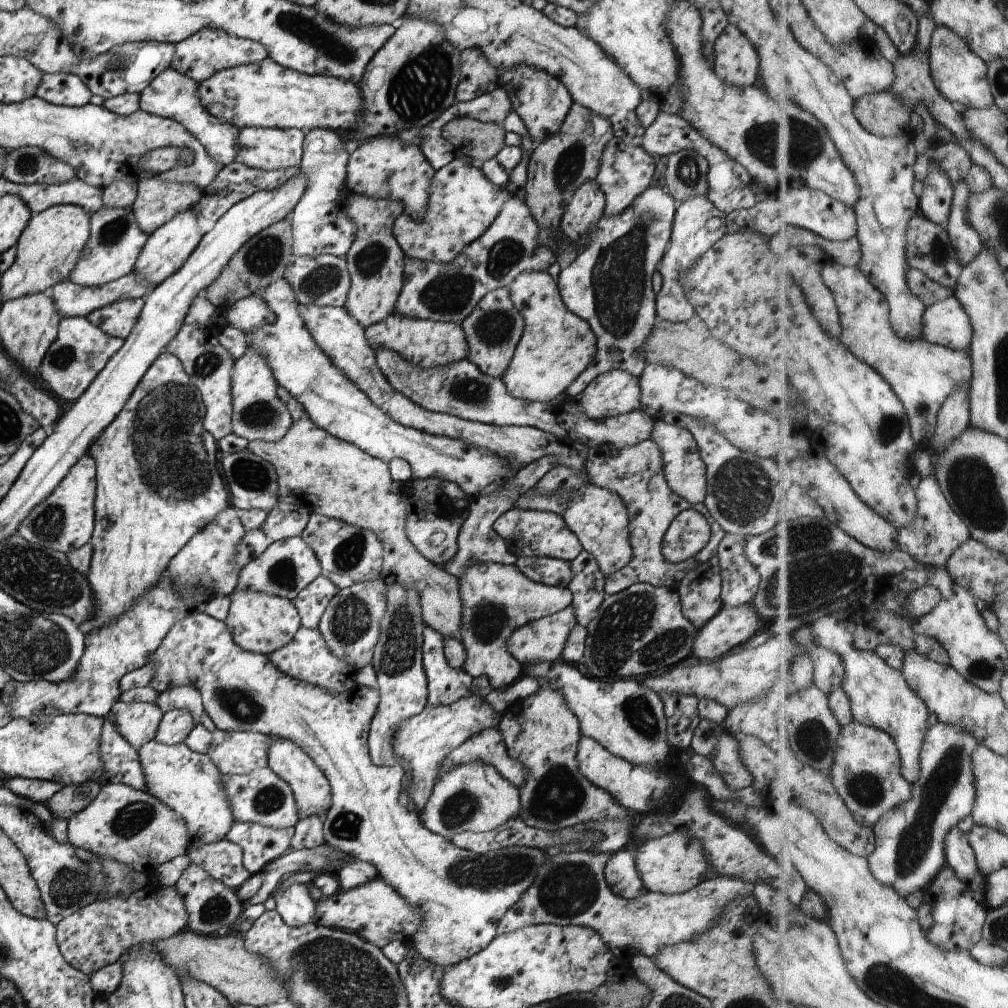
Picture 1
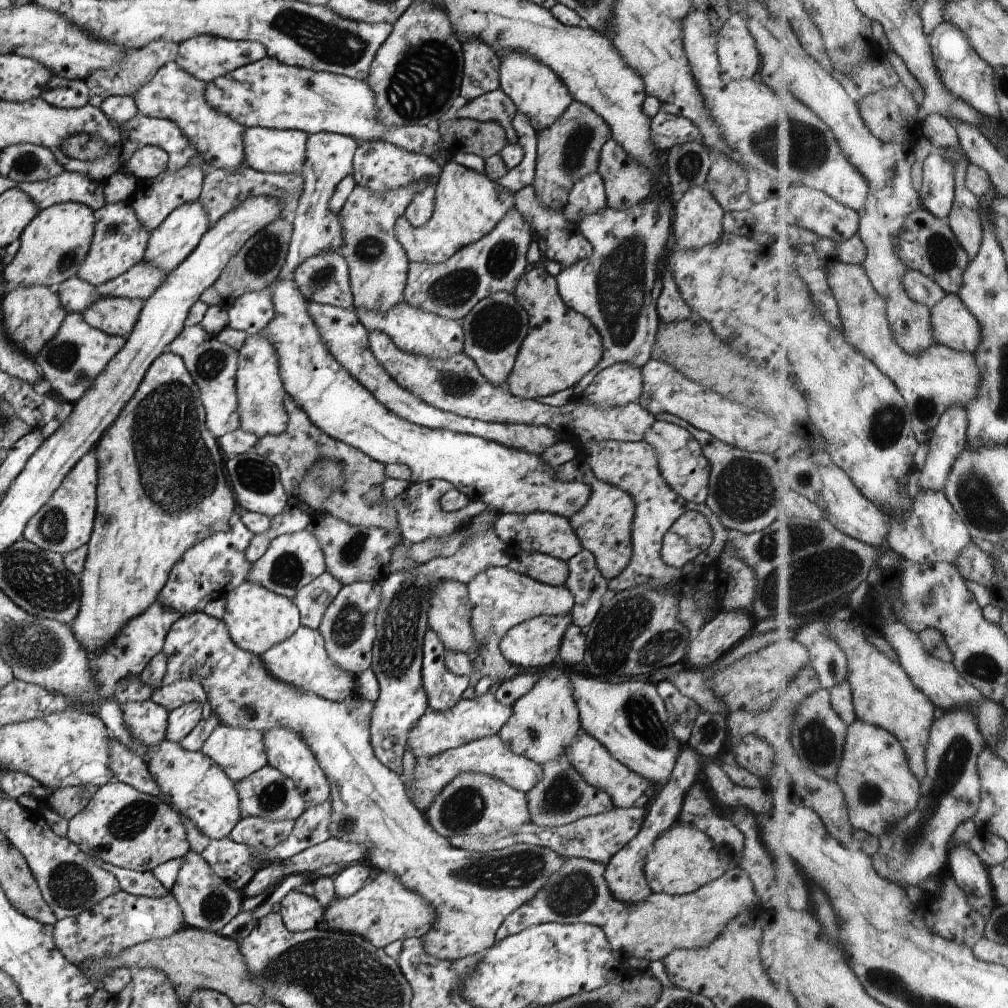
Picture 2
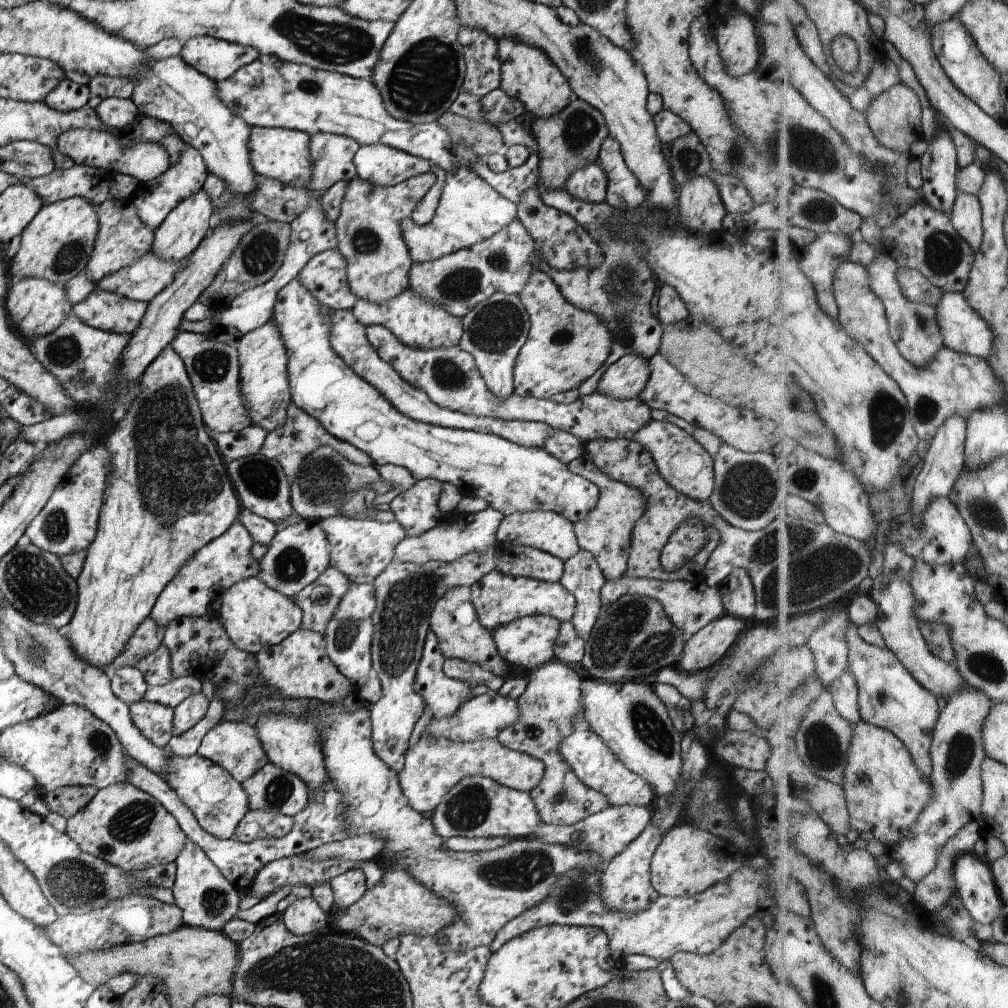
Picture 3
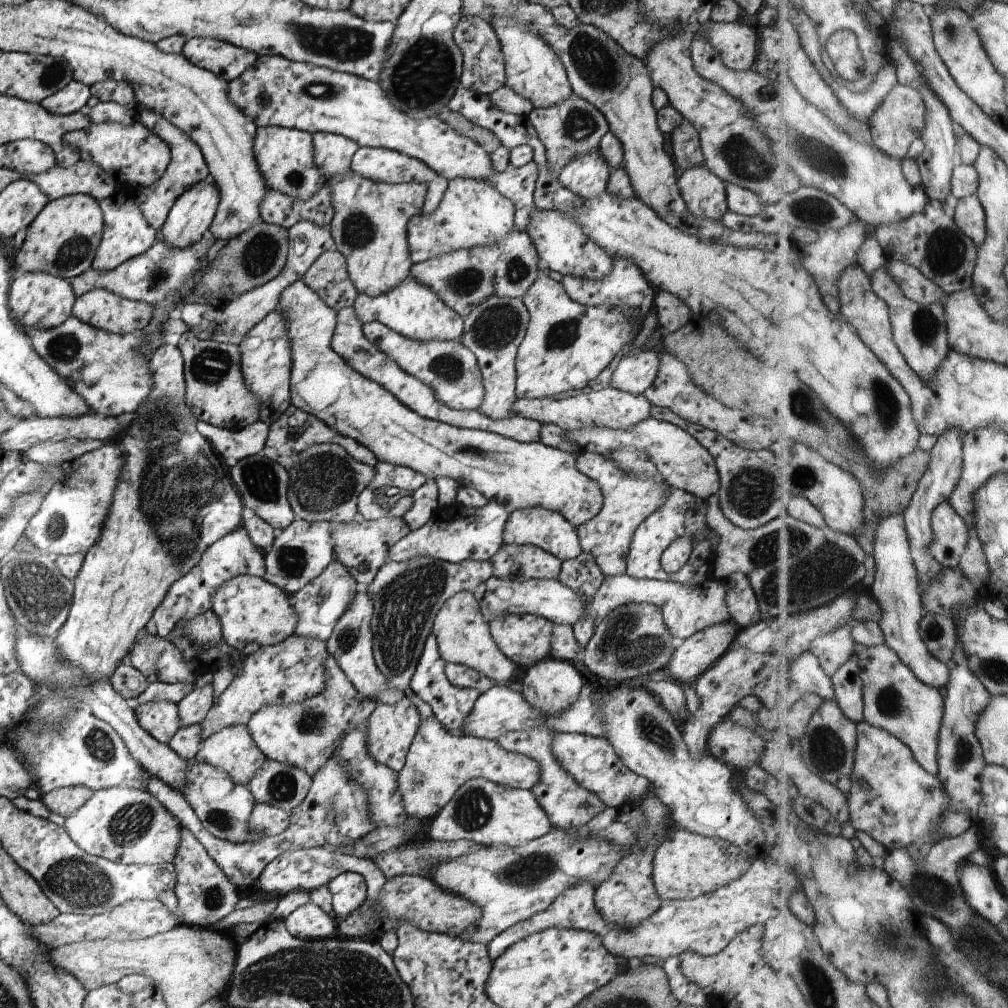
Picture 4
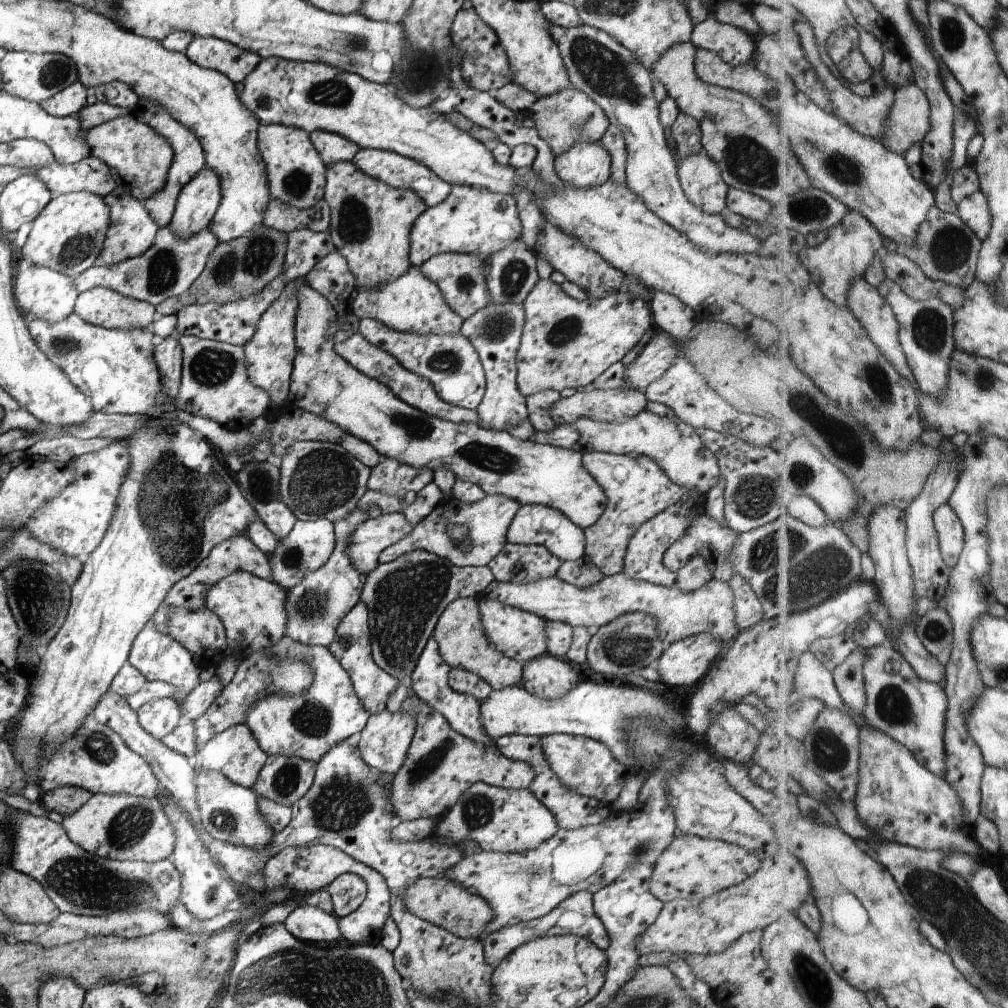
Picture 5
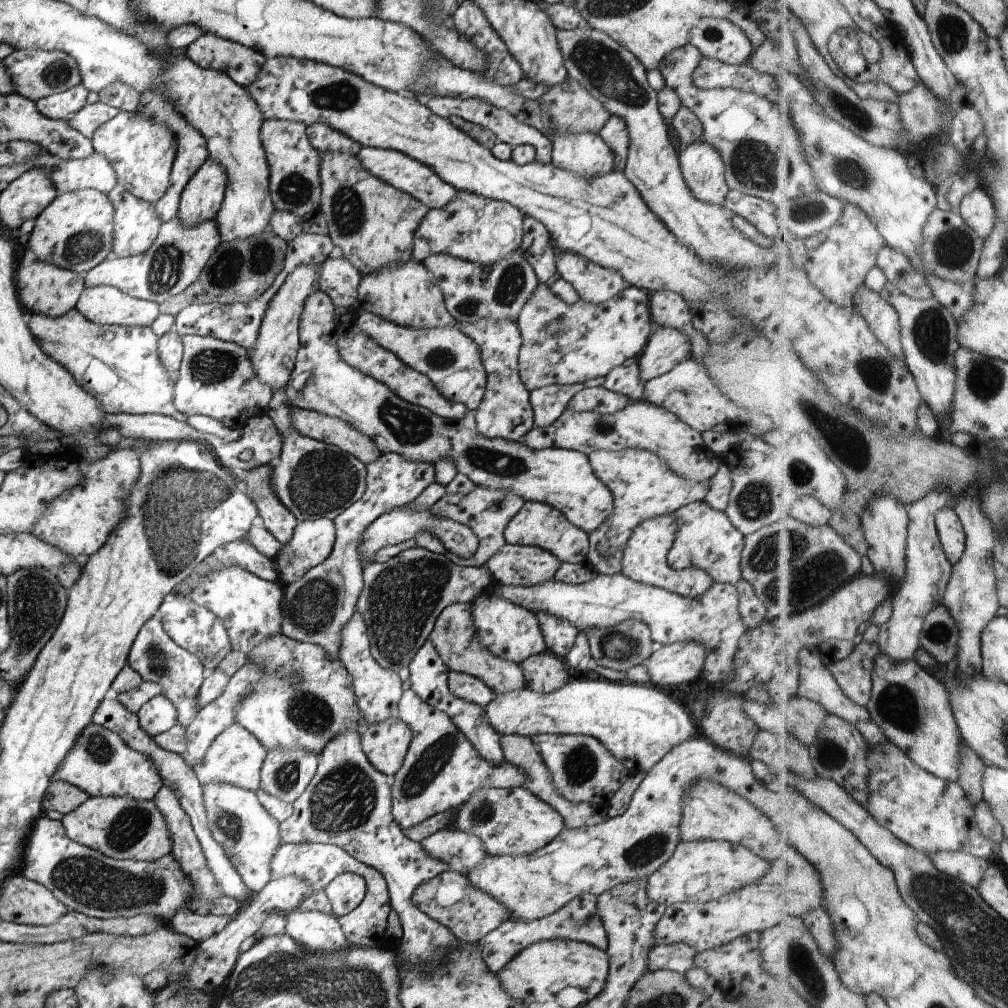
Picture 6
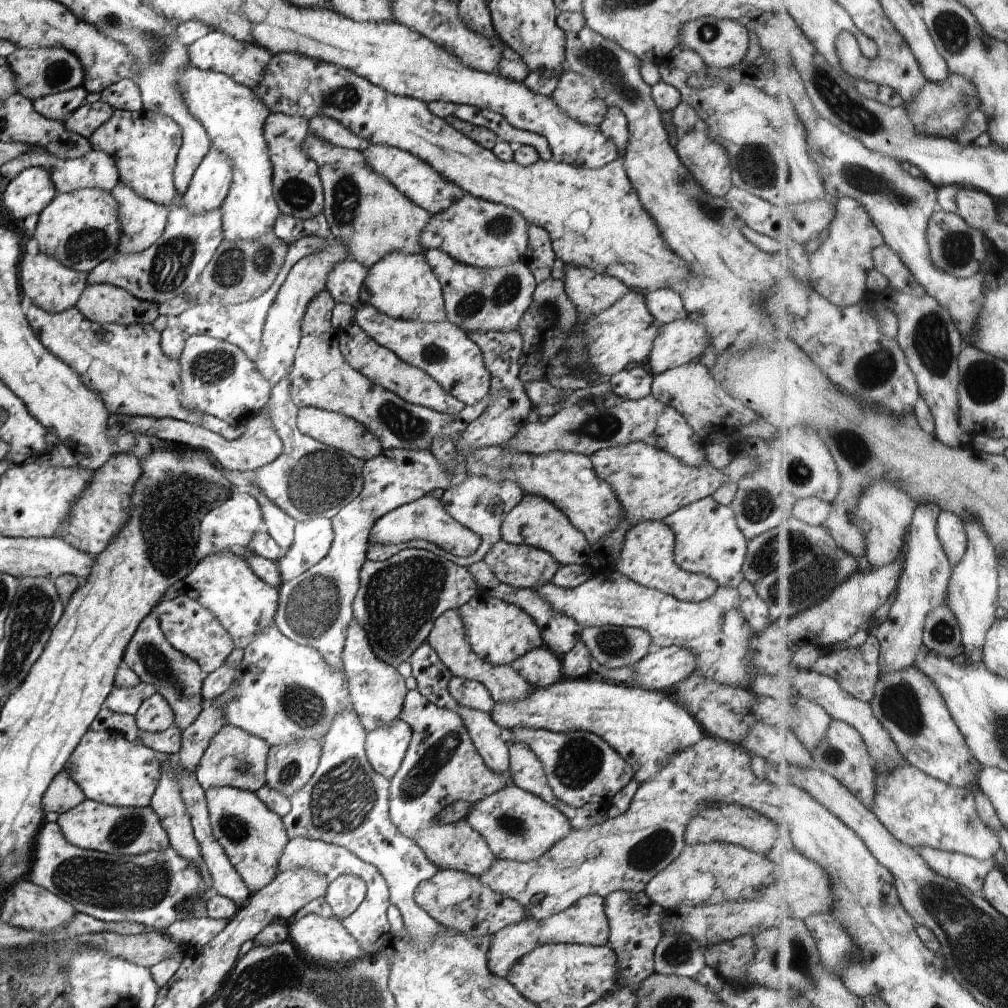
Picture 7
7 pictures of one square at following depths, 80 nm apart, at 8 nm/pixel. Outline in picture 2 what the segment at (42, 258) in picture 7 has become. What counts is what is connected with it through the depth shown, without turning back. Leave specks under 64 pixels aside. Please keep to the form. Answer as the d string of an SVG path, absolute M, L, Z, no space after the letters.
M44 286L19 287L1 300L1 316L4 320L4 330L8 340L18 344L20 350L24 350L30 358L44 348L46 342L50 342L60 329L67 313L60 305L55 288Z

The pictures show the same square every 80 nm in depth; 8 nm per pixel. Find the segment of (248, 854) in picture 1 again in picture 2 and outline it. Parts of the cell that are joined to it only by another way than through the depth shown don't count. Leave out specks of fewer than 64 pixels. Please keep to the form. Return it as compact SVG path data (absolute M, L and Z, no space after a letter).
M245 817L234 826L227 837L248 847L274 849L289 838L295 822L268 821L259 817Z

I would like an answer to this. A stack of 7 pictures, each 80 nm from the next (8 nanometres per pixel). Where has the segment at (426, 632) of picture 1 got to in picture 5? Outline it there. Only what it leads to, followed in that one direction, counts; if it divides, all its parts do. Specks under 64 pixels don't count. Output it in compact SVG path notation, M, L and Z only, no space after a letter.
M432 636L428 639L424 650L421 652L414 672L411 674L412 688L418 699L424 700L437 713L440 713L448 721L448 724L460 734L470 737L472 740L494 745L492 740L479 724L479 707L473 694L455 691L448 683L450 672L449 664L441 657L438 643Z

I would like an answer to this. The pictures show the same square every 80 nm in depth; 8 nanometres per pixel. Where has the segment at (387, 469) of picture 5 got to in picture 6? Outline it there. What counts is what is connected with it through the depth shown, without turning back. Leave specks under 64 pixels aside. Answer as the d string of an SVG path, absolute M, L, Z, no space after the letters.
M381 453L380 458L367 466L367 487L364 496L355 503L352 503L342 514L334 520L335 541L330 556L318 566L306 571L296 582L284 586L284 598L281 604L281 632L291 639L303 642L314 643L322 646L330 658L336 659L341 641L341 630L346 622L357 610L357 602L363 589L363 566L359 553L364 530L368 528L373 520L376 520L382 513L392 509L403 507L411 503L421 492L435 482L435 468L430 463L412 462L398 453Z

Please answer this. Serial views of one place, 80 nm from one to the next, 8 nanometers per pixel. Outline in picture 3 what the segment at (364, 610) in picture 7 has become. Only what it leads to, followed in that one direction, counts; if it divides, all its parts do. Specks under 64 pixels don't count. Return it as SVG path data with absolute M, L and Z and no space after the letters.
M494 546L487 551L466 553L449 563L430 561L416 564L393 560L372 582L377 605L371 618L374 625L371 657L383 695L369 708L371 739L378 758L398 774L405 765L410 734L426 708L423 696L416 692L415 680L435 602L448 589L470 587L485 574L491 573L499 563L500 553L499 546Z

